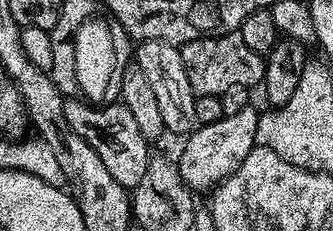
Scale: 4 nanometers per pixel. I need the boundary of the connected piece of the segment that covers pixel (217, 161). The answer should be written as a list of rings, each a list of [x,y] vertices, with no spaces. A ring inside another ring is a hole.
[[[249,105],[237,115],[225,116],[215,123],[197,126],[185,138],[184,149],[177,160],[177,169],[184,182],[193,192],[209,192],[229,177],[241,165],[246,155],[258,143],[257,125],[259,110]]]

